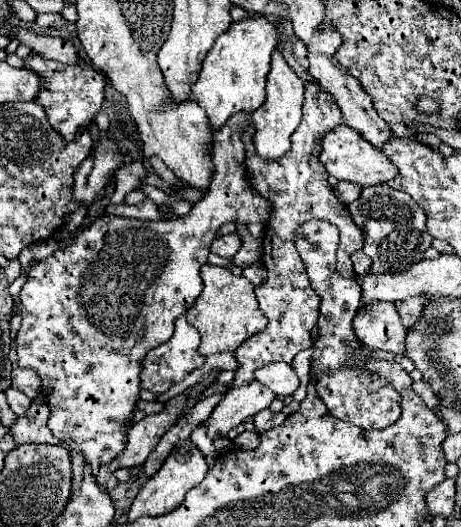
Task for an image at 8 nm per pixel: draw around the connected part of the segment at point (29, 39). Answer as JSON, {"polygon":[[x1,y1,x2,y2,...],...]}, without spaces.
{"polygon":[[28,28,28,30,18,30,16,38,22,44,30,46,40,58,56,60,62,64,76,64,80,60,80,50,72,42,61,37,36,34]]}

